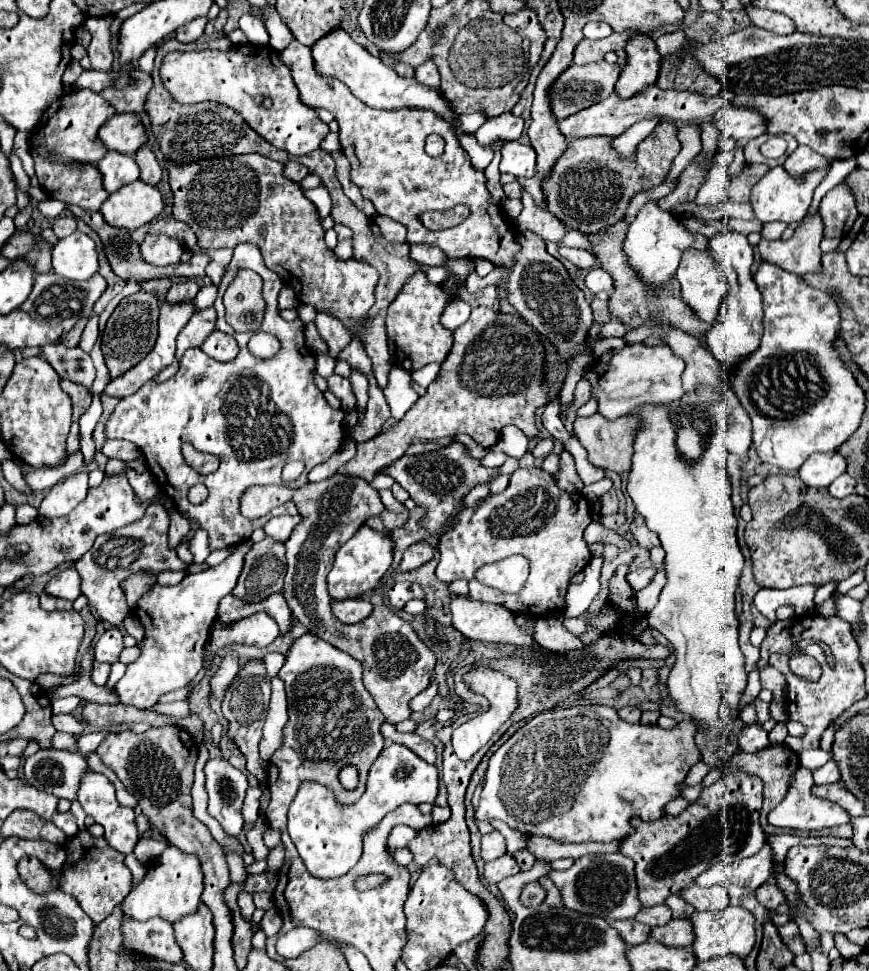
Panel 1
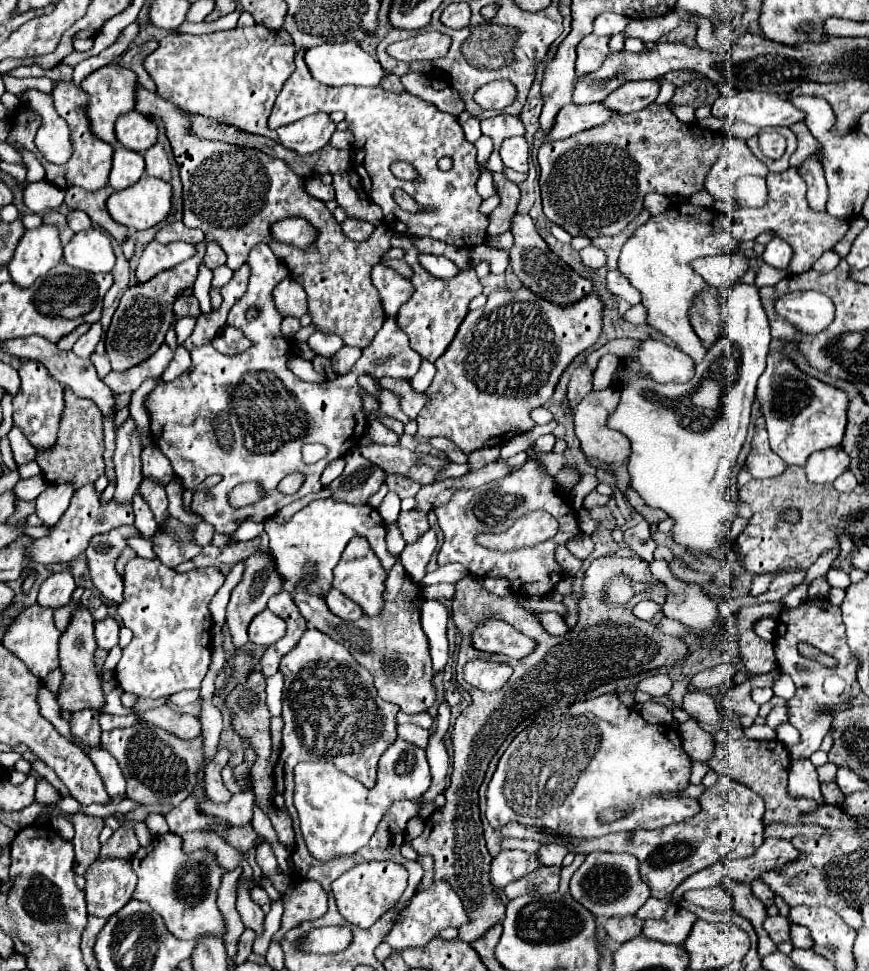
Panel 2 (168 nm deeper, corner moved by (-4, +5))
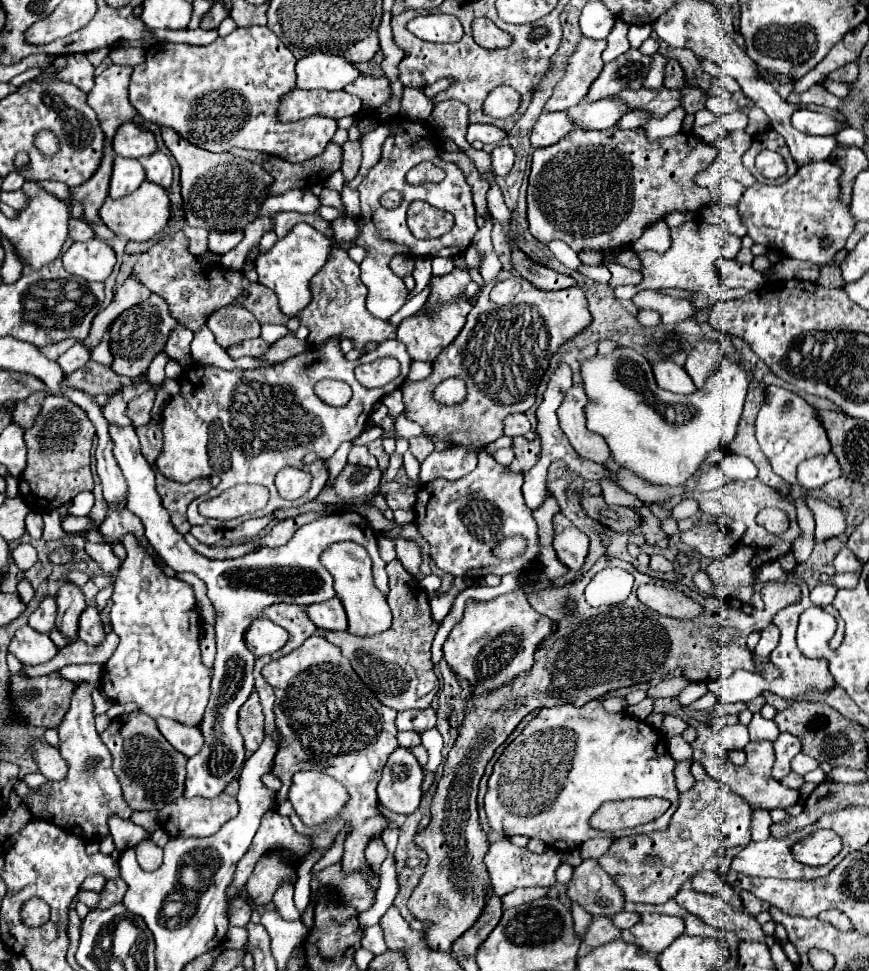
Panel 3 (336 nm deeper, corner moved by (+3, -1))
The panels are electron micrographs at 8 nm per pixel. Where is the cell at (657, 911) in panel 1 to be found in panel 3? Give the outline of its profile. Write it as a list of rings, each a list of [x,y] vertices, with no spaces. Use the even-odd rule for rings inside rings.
[[[618,912],[616,916],[612,916],[612,922],[616,924],[616,928],[620,928],[620,930],[624,930],[624,928],[632,928],[636,922],[640,920],[640,914],[636,914],[636,912]]]

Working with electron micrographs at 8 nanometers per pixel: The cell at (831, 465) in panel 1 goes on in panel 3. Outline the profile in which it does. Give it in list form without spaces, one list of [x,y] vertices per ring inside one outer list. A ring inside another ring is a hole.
[[[834,454],[804,460],[798,468],[798,484],[806,490],[818,490],[830,480],[836,480],[840,476],[842,476],[842,470]]]

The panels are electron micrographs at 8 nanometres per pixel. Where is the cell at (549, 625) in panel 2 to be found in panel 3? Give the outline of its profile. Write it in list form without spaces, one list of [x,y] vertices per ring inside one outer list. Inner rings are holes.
[[[522,590],[508,592],[494,600],[468,600],[464,618],[454,626],[444,644],[444,660],[452,672],[472,686],[484,686],[484,692],[510,684],[522,672],[528,672],[534,663],[534,652],[540,642],[552,633],[550,618],[538,614],[526,600]]]

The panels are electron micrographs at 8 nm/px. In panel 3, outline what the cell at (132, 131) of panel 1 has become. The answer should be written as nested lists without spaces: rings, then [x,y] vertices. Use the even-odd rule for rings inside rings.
[[[126,122],[114,136],[114,152],[124,158],[150,156],[152,152],[156,152],[154,134],[146,128],[136,126],[134,122]]]

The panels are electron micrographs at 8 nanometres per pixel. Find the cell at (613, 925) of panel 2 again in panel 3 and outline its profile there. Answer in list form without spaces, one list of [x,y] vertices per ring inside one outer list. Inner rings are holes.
[[[594,918],[588,926],[588,932],[582,938],[582,946],[586,948],[598,948],[610,940],[616,940],[620,936],[620,930],[612,924],[610,918]]]

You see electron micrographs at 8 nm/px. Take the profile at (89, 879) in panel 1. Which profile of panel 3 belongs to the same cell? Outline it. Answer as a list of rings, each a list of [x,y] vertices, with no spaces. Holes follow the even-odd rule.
[[[122,878],[108,880],[106,886],[104,886],[104,890],[100,892],[100,906],[98,908],[104,910],[104,908],[110,908],[110,906],[122,902],[124,894],[126,894],[126,882]]]

